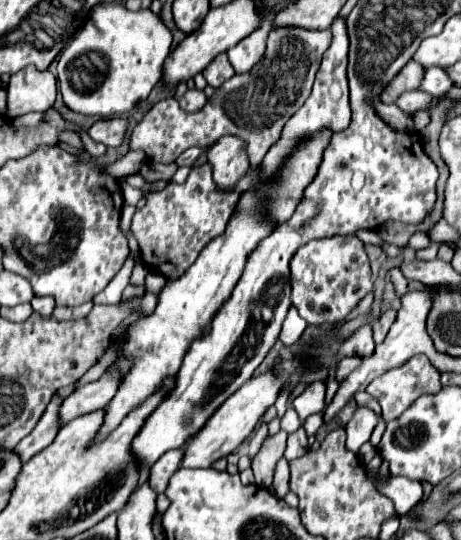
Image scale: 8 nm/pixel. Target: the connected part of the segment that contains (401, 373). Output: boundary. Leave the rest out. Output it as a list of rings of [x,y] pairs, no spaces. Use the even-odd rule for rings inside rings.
[[[420,354],[420,356],[412,356],[402,366],[390,368],[382,376],[374,378],[368,384],[366,392],[378,400],[378,404],[382,406],[382,418],[386,422],[390,422],[392,418],[398,418],[416,398],[420,398],[422,394],[428,394],[428,392],[438,392],[440,388],[442,388],[440,386],[440,372],[430,364],[428,358],[424,358],[424,354]]]

